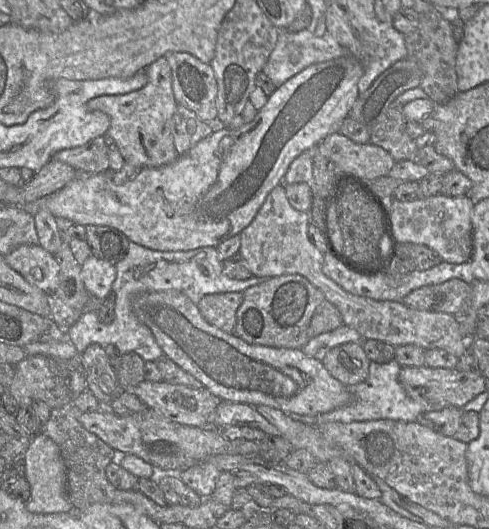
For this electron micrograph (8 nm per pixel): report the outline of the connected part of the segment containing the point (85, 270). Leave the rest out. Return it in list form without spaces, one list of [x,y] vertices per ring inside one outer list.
[[[91,255],[81,265],[81,277],[91,297],[102,302],[111,292],[116,266]]]

